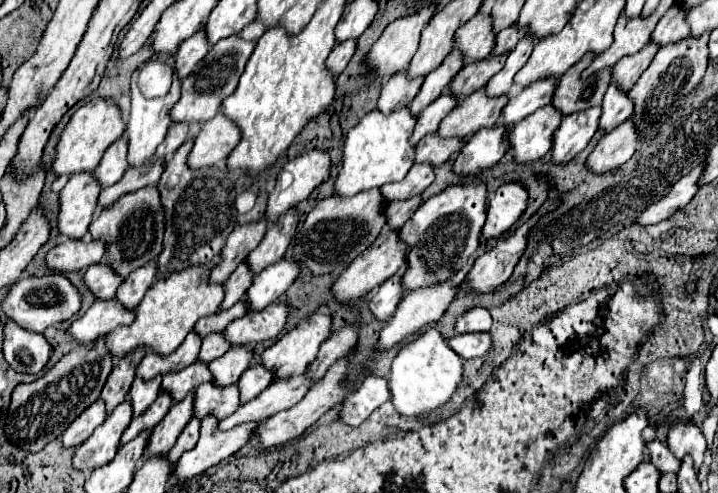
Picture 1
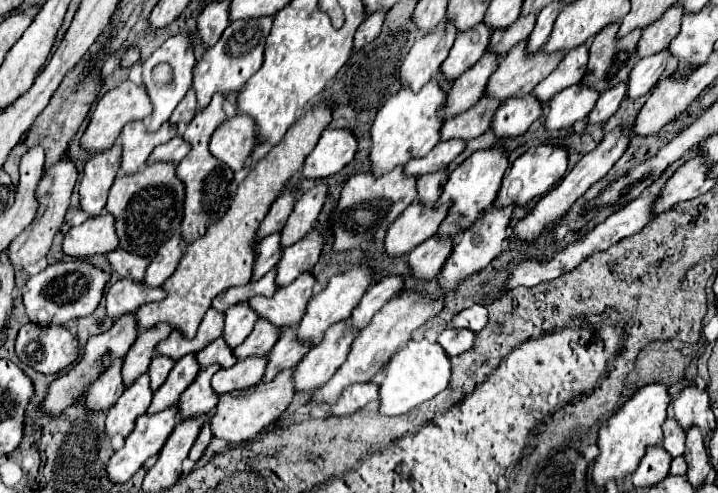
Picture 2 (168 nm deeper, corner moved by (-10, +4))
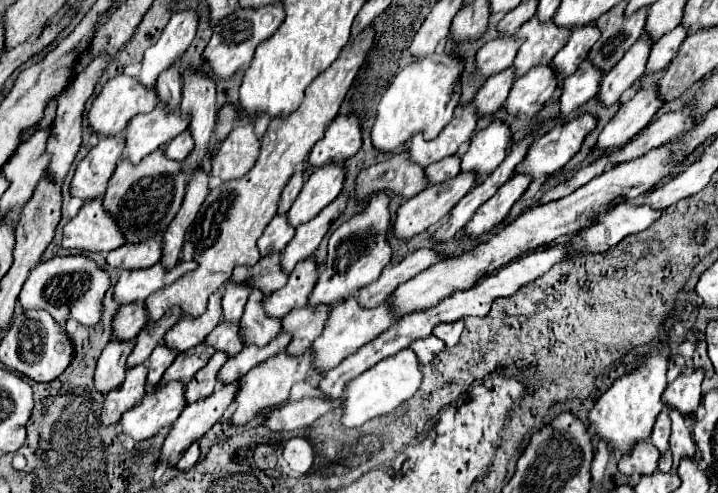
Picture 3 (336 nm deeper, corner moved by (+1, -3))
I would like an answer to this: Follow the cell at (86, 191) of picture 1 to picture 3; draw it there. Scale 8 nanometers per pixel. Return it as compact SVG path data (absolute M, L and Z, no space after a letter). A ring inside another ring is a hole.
M124 134L102 136L100 142L88 152L88 156L78 164L70 184L72 196L90 200L104 194L106 184L122 156L122 150L124 150Z

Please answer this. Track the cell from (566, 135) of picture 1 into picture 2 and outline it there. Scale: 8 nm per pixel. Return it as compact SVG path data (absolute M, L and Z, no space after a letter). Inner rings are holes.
M623 81L617 87L601 93L599 99L597 99L597 103L595 103L595 107L587 115L585 123L589 123L589 125L605 123L619 109L619 103L625 99L625 91L627 91L627 81Z

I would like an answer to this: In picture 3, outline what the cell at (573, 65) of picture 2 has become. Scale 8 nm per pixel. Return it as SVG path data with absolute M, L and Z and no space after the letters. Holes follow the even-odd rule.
M590 24L588 28L576 28L576 32L572 32L570 40L566 42L566 46L554 56L552 68L562 74L562 78L570 76L572 72L576 72L578 64L588 56L592 44L600 38L600 30L596 28L596 24Z

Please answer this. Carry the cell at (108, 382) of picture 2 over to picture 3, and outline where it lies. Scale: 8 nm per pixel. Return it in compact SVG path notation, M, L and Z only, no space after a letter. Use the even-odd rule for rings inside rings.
M114 336L104 348L94 374L94 384L102 394L108 394L110 390L118 388L120 382L124 380L126 358L130 356L132 348L134 348L132 340L118 340Z

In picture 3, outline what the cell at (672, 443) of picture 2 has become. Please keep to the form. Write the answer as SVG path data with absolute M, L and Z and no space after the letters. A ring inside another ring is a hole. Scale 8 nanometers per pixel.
M664 408L660 412L660 416L656 418L656 424L654 424L654 430L652 430L652 444L664 452L668 450L668 438L670 438L670 418L668 418L668 408Z

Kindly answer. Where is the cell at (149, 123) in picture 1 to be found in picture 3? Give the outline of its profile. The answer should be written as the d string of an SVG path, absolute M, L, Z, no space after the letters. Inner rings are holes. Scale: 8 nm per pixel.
M194 8L172 14L158 42L144 52L144 64L140 70L142 84L154 86L158 80L158 74L180 60L180 56L188 50L188 46L196 36L198 18L200 18L198 10Z

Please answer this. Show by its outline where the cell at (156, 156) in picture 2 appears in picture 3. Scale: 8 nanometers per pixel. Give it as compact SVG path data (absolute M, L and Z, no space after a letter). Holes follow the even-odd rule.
M186 130L186 132L180 132L172 142L168 142L166 146L166 156L170 160L178 160L178 162L184 162L188 152L192 152L194 148L194 140L192 140L192 134Z

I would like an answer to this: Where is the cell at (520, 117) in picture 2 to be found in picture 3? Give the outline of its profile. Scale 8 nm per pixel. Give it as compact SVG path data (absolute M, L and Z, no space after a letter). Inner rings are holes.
M550 66L530 68L524 76L520 76L520 80L514 82L504 106L512 116L524 112L528 118L532 118L552 98L558 84L560 80L554 68Z

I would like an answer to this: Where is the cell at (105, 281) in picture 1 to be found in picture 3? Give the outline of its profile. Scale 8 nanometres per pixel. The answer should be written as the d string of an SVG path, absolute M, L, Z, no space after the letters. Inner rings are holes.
M152 236L152 240L144 240L144 244L124 244L108 252L106 262L108 266L120 270L148 268L160 260L160 244L162 240L156 236Z

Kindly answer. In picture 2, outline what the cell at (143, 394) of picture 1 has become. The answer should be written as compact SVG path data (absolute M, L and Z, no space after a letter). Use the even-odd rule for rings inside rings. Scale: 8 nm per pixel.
M153 357L151 365L149 365L149 371L147 371L149 377L151 377L151 391L155 391L163 385L163 381L167 379L173 365L175 365L175 361L169 359L169 357Z

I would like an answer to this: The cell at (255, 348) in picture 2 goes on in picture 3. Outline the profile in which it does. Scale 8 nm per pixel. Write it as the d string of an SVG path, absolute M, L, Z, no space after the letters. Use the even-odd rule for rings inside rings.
M252 288L248 304L240 318L240 326L242 326L240 336L244 344L266 346L282 330L282 320L268 318L268 314L264 312L264 292L258 288Z

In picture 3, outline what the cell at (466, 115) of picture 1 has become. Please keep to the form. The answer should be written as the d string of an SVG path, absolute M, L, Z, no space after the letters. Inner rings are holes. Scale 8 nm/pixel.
M532 16L532 20L522 24L516 36L524 42L512 66L516 68L516 76L524 76L532 66L550 64L556 52L568 42L570 32L568 28L556 28L552 20L548 20L548 24L540 24L540 20Z

